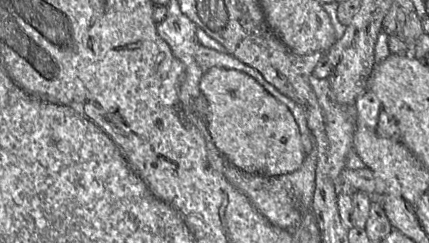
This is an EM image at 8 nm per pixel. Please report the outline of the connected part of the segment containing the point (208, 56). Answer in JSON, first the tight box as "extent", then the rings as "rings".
{"extent":[195,42,288,105],"rings":[[[197,42],[197,47],[195,48],[195,60],[204,73],[213,67],[235,69],[244,72],[253,77],[279,102],[286,105],[286,100],[288,99],[286,96],[282,95],[274,86],[269,84],[257,70],[244,64],[229,53],[218,52]]]}

